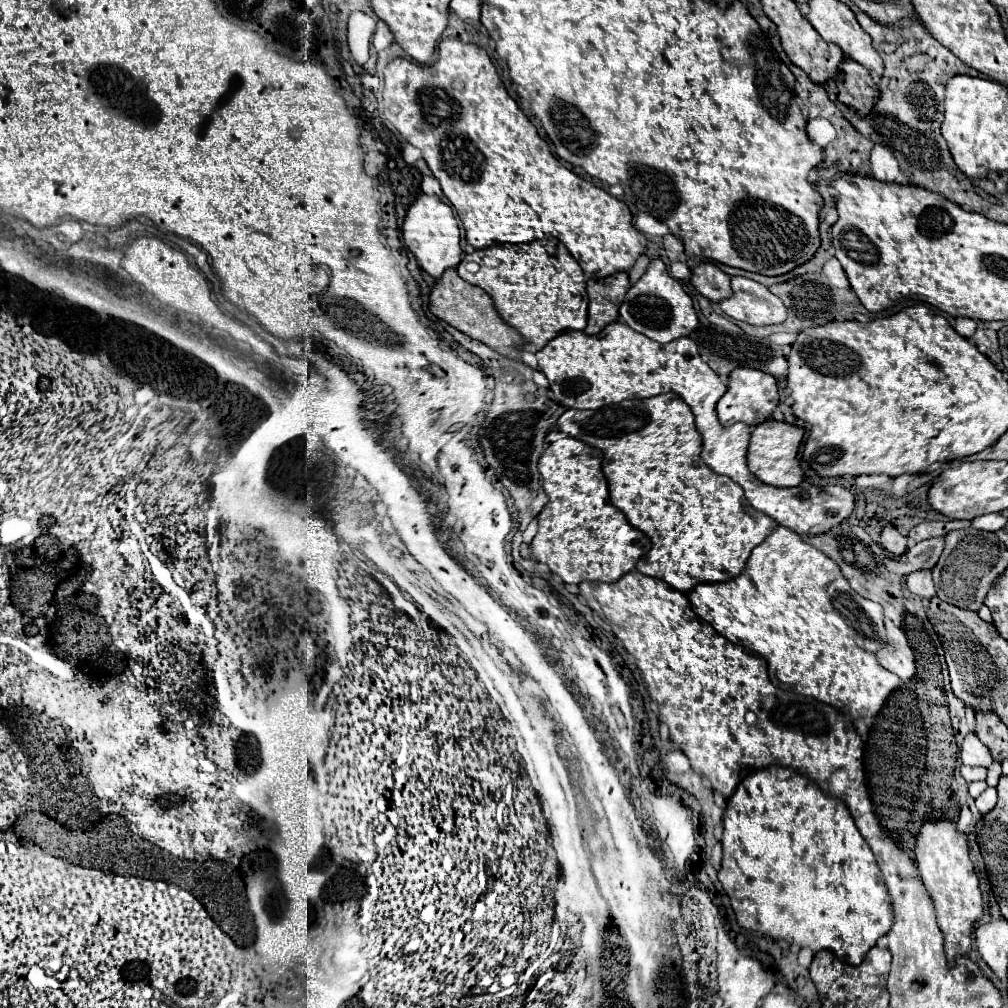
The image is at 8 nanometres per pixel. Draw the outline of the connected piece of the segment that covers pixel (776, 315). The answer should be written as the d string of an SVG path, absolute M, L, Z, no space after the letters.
M742 275L732 277L732 295L718 305L728 317L750 325L774 325L786 319L784 303L762 283Z

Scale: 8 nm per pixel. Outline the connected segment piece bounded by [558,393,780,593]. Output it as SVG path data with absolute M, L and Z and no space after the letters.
M664 393L650 399L628 399L596 411L568 409L558 419L558 427L570 437L602 449L602 471L608 481L612 505L618 507L626 519L652 541L652 549L638 561L636 569L650 577L664 579L670 587L682 593L688 593L700 583L730 581L738 577L752 549L760 545L768 533L780 527L766 513L754 511L750 505L746 507L744 491L738 483L714 473L706 463L702 463L702 437L696 429L692 409L678 395Z

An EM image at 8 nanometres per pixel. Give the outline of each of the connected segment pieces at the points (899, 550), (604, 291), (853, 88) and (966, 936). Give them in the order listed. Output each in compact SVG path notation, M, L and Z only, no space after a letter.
M886 525L880 533L880 545L892 555L902 555L906 551L906 537L892 525Z
M614 273L604 279L588 279L588 325L584 329L586 335L596 335L606 325L614 323L620 315L618 309L624 303L626 291L630 287L628 273Z
M844 59L840 65L838 101L852 105L860 115L866 115L872 109L874 97L878 95L878 85L868 75L868 69L852 59Z
M928 821L922 825L916 837L916 863L922 881L932 897L938 927L944 933L944 949L948 967L954 967L960 953L972 949L972 927L982 917L982 895L978 889L978 877L968 857L968 843L962 833L956 831L952 821Z

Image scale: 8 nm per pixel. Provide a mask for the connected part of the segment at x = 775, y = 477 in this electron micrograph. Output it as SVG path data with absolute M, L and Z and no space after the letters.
M768 421L758 425L752 431L750 437L750 447L748 447L748 467L750 471L766 485L774 487L798 487L806 477L804 469L798 463L798 449L804 437L804 429L794 427L790 423L780 423L780 421Z

